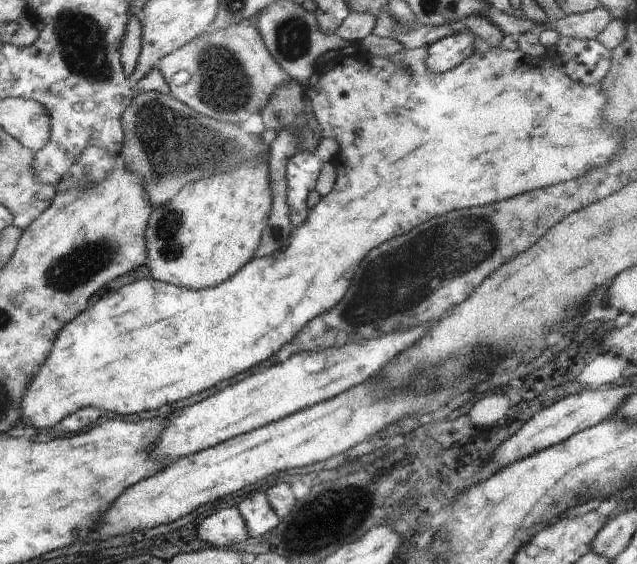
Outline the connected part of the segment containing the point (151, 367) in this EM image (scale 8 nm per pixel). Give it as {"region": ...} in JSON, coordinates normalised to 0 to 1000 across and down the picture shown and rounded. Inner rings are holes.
{"region":[[[790,82],[783,83],[749,83],[724,113],[700,129],[681,129],[672,122],[667,101],[672,87],[636,87],[612,101],[592,103],[584,99],[570,85],[560,92],[534,90],[529,99],[513,106],[513,110],[498,112],[493,119],[490,137],[479,149],[479,170],[484,183],[488,183],[490,199],[499,216],[499,227],[507,245],[526,245],[535,264],[535,294],[527,298],[527,324],[523,337],[504,349],[501,360],[485,371],[480,388],[465,402],[458,402],[455,431],[446,445],[435,445],[432,450],[410,457],[399,456],[372,486],[364,488],[359,496],[341,507],[316,514],[290,514],[278,511],[259,500],[246,500],[240,493],[215,496],[209,504],[199,504],[185,514],[162,518],[155,532],[137,544],[127,557],[110,567],[89,594],[83,613],[77,622],[75,633],[47,670],[46,681],[36,697],[31,720],[33,741],[30,746],[39,748],[60,764],[83,759],[86,752],[96,748],[104,738],[115,734],[119,727],[130,722],[146,722],[160,729],[174,727],[177,734],[203,738],[203,734],[218,734],[231,727],[253,723],[259,716],[272,716],[281,709],[290,709],[297,702],[306,702],[331,684],[341,684],[350,674],[359,674],[372,667],[375,660],[391,658],[397,649],[433,628],[447,610],[457,606],[460,598],[496,559],[520,550],[532,539],[548,511],[551,495],[573,452],[590,436],[601,433],[620,418],[630,418],[651,401],[658,401],[667,390],[677,390],[683,383],[697,381],[708,372],[721,369],[739,369],[739,365],[758,365],[774,362],[788,355],[805,351],[807,348],[851,333],[859,333],[874,324],[890,323],[912,310],[925,300],[943,294],[956,287],[959,277],[972,266],[972,248],[950,227],[945,199],[953,181],[951,160],[940,151],[917,151],[903,145],[892,131],[865,117],[856,103],[837,103],[824,96],[818,87],[801,90]],[[193,628],[193,652],[190,660],[177,660],[174,649],[174,631]]]}

